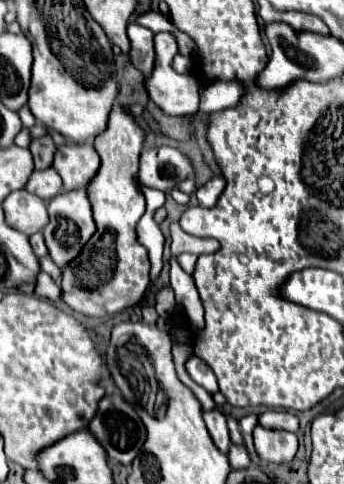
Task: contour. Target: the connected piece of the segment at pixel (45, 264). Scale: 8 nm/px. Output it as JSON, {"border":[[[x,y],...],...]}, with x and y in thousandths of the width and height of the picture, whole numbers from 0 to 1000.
{"border":[[[137,527],[116,533],[113,541],[119,560],[134,562],[145,570],[151,570],[148,574],[154,574],[154,579],[172,587],[177,581],[180,560],[172,552],[163,550],[145,529]]]}

